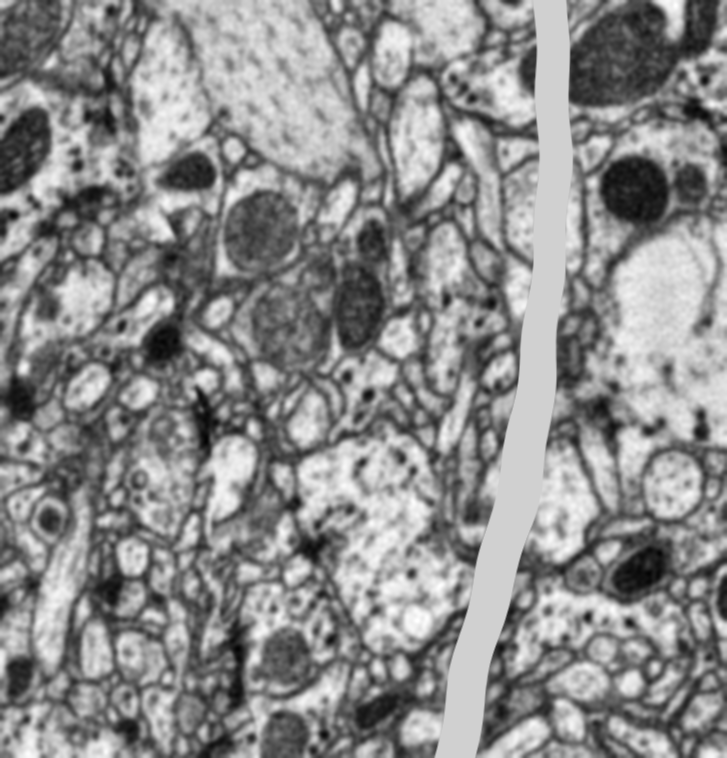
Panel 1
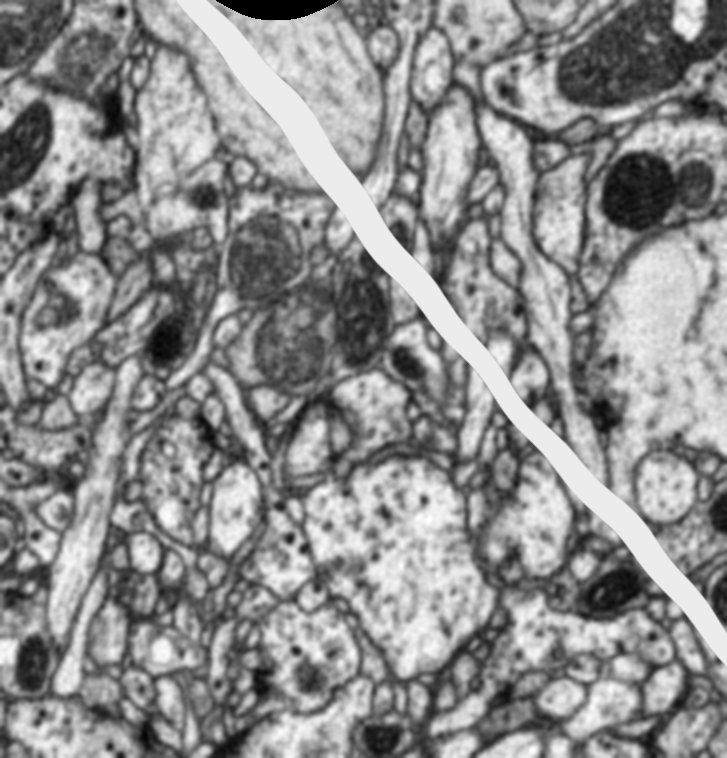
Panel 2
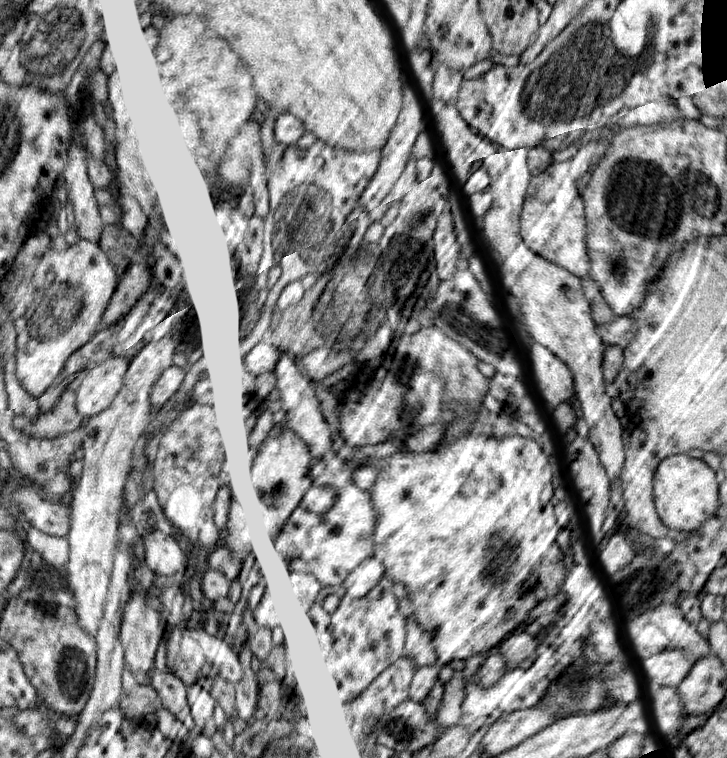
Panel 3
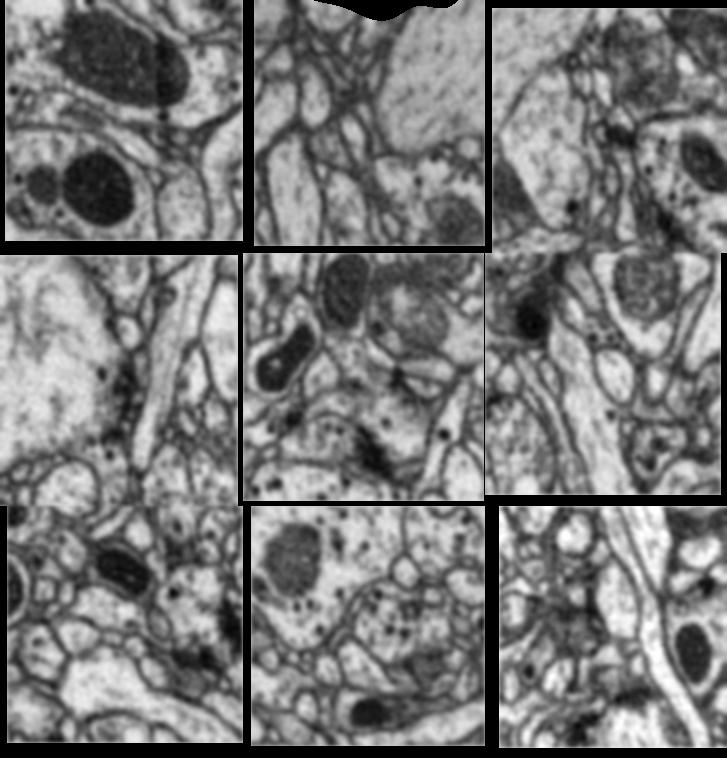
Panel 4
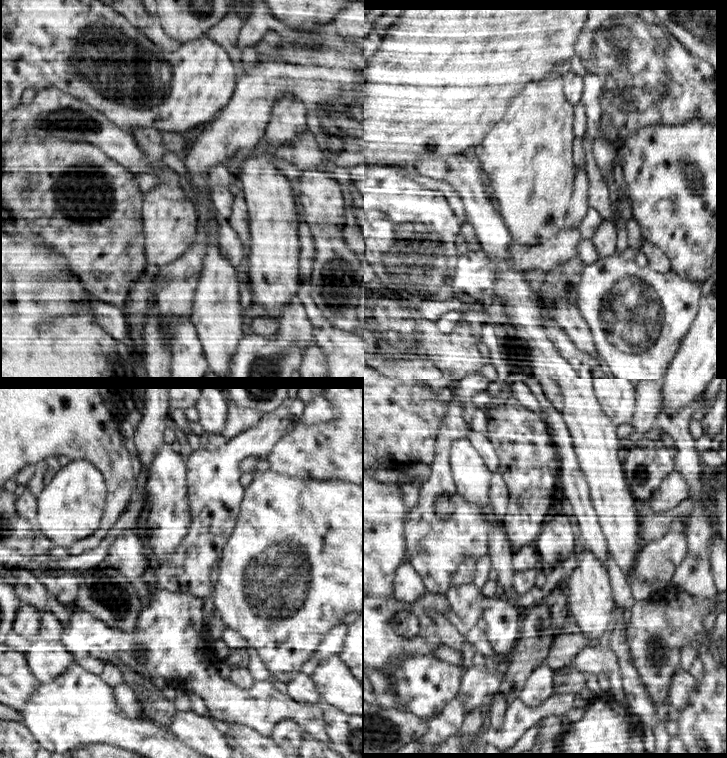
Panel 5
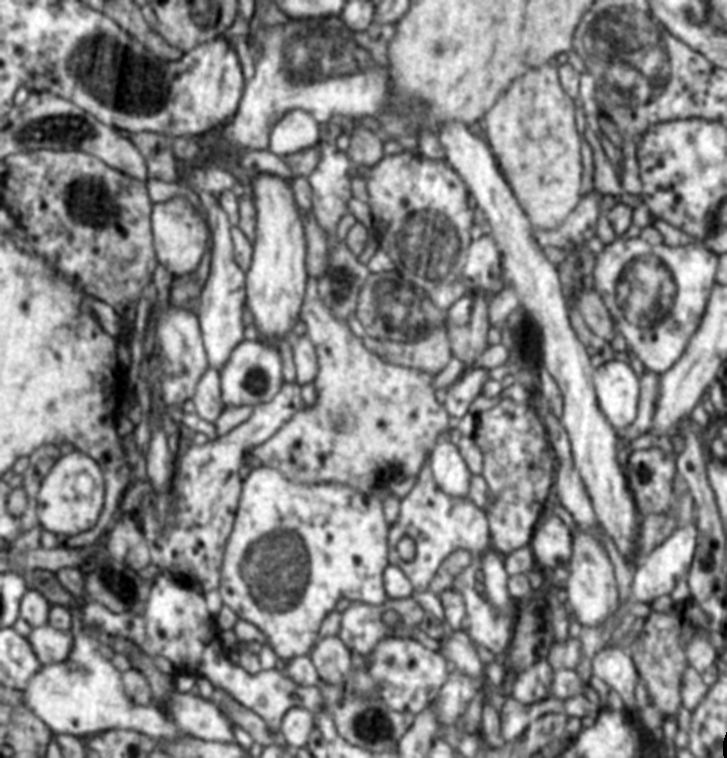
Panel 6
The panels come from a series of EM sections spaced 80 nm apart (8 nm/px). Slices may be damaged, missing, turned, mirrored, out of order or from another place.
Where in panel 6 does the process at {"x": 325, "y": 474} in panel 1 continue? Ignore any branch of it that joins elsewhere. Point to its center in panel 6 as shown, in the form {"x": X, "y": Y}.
{"x": 296, "y": 549}

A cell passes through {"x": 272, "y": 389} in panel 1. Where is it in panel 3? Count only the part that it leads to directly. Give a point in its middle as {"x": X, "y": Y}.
{"x": 320, "y": 363}

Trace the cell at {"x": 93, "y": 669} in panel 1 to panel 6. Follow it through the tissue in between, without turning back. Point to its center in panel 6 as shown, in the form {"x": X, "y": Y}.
{"x": 593, "y": 597}

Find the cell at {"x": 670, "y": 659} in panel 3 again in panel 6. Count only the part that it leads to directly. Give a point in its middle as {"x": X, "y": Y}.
{"x": 51, "y": 646}

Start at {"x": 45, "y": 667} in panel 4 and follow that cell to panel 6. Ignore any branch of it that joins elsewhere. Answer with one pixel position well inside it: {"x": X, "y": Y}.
{"x": 10, "y": 660}

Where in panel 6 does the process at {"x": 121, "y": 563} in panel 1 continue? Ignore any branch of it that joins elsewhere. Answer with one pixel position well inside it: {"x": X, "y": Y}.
{"x": 550, "y": 542}

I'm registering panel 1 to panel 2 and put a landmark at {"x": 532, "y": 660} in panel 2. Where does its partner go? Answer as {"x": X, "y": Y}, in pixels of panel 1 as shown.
{"x": 553, "y": 642}

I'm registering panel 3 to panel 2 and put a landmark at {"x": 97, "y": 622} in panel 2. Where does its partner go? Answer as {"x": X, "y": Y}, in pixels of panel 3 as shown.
{"x": 122, "y": 629}

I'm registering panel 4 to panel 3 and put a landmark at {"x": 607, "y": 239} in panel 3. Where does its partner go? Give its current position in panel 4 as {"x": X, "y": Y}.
{"x": 142, "y": 228}

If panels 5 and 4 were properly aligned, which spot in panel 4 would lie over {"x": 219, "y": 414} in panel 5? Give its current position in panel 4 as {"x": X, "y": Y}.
{"x": 218, "y": 411}

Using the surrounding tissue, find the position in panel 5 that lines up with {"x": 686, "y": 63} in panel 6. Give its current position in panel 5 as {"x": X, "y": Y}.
{"x": 686, "y": 67}

